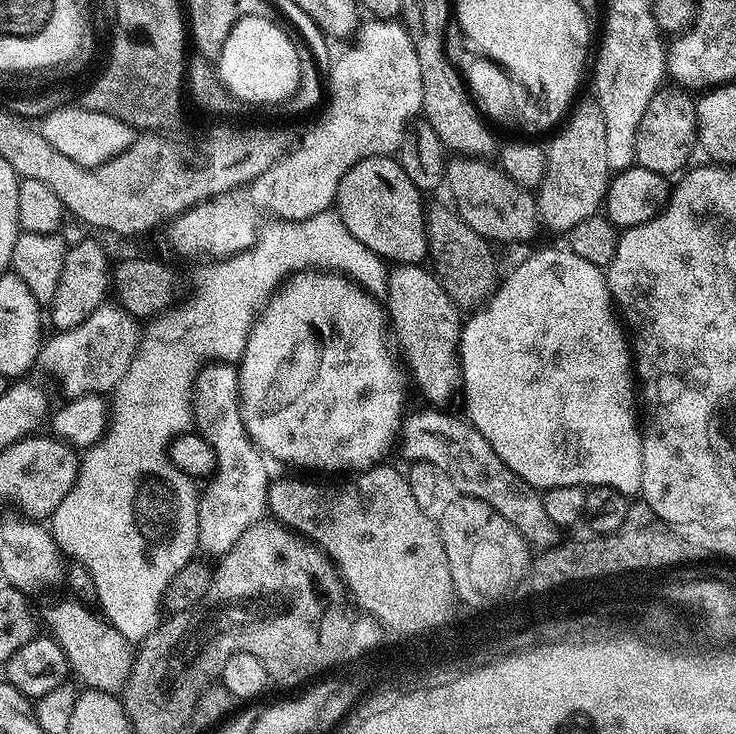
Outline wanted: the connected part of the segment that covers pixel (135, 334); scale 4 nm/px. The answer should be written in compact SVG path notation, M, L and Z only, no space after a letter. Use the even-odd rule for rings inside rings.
M102 303L98 306L98 310L94 310L94 314L90 314L90 318L86 318L86 322L65 332L57 331L52 334L56 336L50 337L49 340L47 337L40 350L39 363L45 364L60 379L69 397L111 393L126 374L130 362L136 357L139 349L142 328L136 324L139 324L137 317L130 315L126 309L120 307L119 303Z

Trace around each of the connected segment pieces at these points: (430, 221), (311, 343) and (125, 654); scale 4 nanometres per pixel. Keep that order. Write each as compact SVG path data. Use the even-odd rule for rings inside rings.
M429 203L424 213L428 235L427 259L442 290L449 295L456 307L460 310L472 310L483 305L498 287L496 256L492 253L494 248L462 220L454 207L445 204Z
M309 270L307 272L300 272L294 274L288 278L274 292L271 298L267 301L264 306L262 313L257 317L255 324L252 325L252 332L248 336L248 341L246 342L246 350L244 351L244 357L238 361L238 371L240 373L240 413L244 419L244 425L248 431L248 436L251 438L252 443L260 449L261 452L267 454L273 461L281 460L284 464L297 464L300 468L317 468L320 472L344 472L340 474L348 474L351 468L356 468L355 470L363 470L365 468L371 468L373 464L383 461L385 459L384 451L388 447L393 447L394 441L397 439L400 425L402 423L402 417L405 415L406 407L404 408L404 384L400 381L400 374L396 370L396 364L392 361L392 356L388 353L388 340L384 337L384 322L386 326L386 312L382 307L381 301L375 296L371 296L368 292L360 288L359 285L352 283L347 276L342 276L339 274L333 274L330 272L322 272L319 270Z
M75 598L56 600L44 608L42 624L58 647L66 654L71 675L85 689L119 693L132 669L134 648L130 641L114 625L101 618L89 605ZM92 611L94 613L92 613ZM80 680L81 681L80 681Z

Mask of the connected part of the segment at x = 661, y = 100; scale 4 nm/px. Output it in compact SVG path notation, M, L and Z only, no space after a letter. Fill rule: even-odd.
M661 86L654 98L650 98L650 106L646 106L646 114L642 114L642 122L638 122L634 138L636 163L646 170L662 174L665 178L671 177L671 172L679 173L689 167L688 155L691 154L692 147L695 149L698 144L697 101L693 93L684 86L668 87Z

